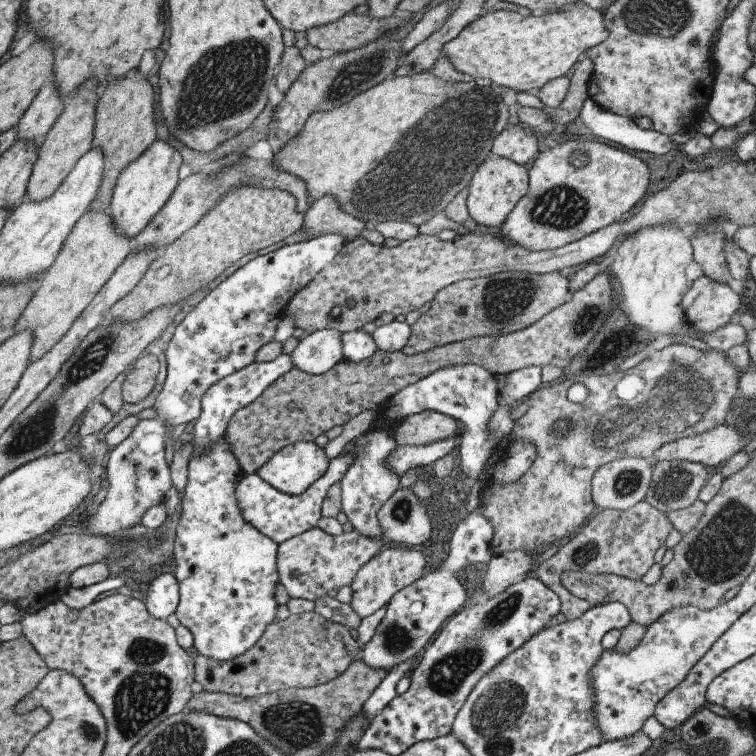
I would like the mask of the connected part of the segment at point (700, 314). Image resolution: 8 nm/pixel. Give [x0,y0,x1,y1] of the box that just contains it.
[682,276,745,332]

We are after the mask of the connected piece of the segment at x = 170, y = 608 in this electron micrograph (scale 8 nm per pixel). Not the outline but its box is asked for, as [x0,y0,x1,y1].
[146,573,179,621]

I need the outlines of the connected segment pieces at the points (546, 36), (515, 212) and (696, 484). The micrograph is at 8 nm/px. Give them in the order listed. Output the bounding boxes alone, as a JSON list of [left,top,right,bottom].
[[442,2,608,93],[499,140,650,252],[645,460,709,513]]

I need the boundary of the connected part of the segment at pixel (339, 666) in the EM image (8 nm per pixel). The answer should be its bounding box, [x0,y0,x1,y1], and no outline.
[193,611,361,698]

